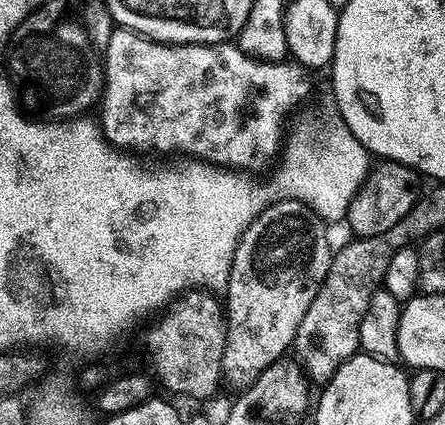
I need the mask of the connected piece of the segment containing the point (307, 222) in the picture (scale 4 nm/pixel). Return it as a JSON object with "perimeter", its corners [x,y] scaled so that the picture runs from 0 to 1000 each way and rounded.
{"perimeter":[[[627,468],[573,506],[566,529],[544,548],[544,565],[521,605],[517,659],[503,687],[508,809],[497,889],[506,899],[510,892],[533,915],[564,911],[602,859],[636,842],[658,819],[674,755],[683,755],[683,736],[692,736],[692,718],[701,718],[701,699],[710,699],[742,631],[746,579],[733,565],[733,544],[735,527],[685,480]]]}

